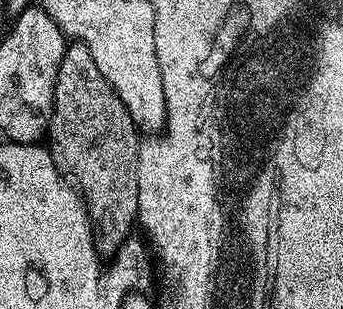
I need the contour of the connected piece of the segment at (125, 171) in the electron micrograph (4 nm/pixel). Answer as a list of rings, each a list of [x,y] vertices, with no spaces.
[[[77,43],[67,44],[64,59],[60,59],[60,71],[56,75],[54,110],[48,130],[48,148],[54,165],[63,177],[82,195],[82,202],[94,226],[94,235],[99,254],[113,255],[126,241],[131,240],[138,220],[138,147],[140,131],[134,126],[128,107],[116,95],[116,91],[100,75],[92,51]]]

